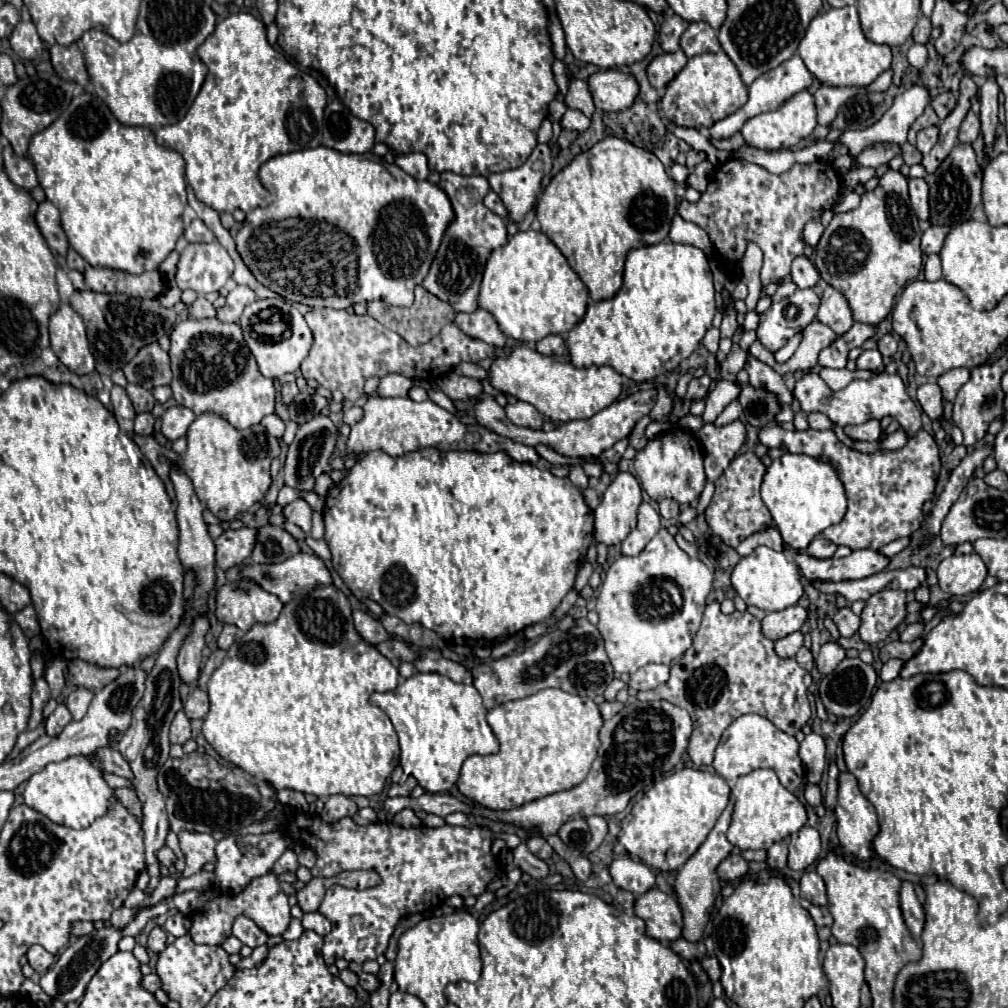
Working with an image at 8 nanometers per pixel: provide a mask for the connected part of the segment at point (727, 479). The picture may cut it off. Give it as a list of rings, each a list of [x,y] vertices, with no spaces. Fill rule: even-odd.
[[[746,451],[736,455],[728,465],[728,469],[716,479],[714,495],[710,505],[706,507],[704,517],[712,533],[718,535],[728,547],[738,547],[746,537],[774,527],[772,515],[760,499],[760,485],[764,475],[766,475],[766,465],[762,463],[762,459],[756,453]]]

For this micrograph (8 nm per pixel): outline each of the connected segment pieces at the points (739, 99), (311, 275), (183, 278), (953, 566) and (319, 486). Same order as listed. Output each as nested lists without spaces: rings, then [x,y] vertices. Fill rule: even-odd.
[[[724,51],[704,53],[688,59],[688,65],[666,89],[666,95],[660,99],[660,105],[668,121],[682,127],[710,127],[712,123],[728,117],[738,111],[748,101],[748,87],[742,83],[742,77],[736,65],[728,59]]]
[[[320,145],[316,149],[304,149],[304,151],[286,153],[286,155],[276,155],[276,157],[272,157],[270,161],[266,161],[260,167],[260,181],[272,193],[274,201],[272,201],[272,205],[268,205],[264,209],[254,209],[254,211],[250,211],[246,215],[244,227],[236,235],[238,253],[244,259],[244,263],[248,265],[248,269],[252,271],[252,275],[264,287],[276,291],[278,295],[282,295],[288,301],[304,303],[304,305],[308,305],[312,309],[324,309],[324,307],[348,309],[348,307],[352,307],[356,303],[374,301],[374,299],[382,299],[382,301],[386,301],[390,305],[398,305],[398,307],[410,307],[414,303],[414,287],[424,281],[424,277],[426,277],[426,273],[430,269],[430,263],[432,263],[432,259],[434,259],[434,255],[438,251],[438,245],[442,241],[442,235],[444,235],[448,223],[454,217],[454,211],[452,211],[452,205],[448,203],[448,197],[438,185],[432,185],[428,181],[412,179],[408,173],[398,169],[396,164],[384,162],[384,165],[382,165],[380,159],[374,157],[372,153],[344,155],[340,151],[334,151],[334,149],[328,149],[328,147]]]
[[[188,243],[180,251],[180,261],[178,261],[178,271],[176,271],[176,283],[178,287],[184,289],[194,289],[200,295],[218,291],[220,287],[226,285],[226,281],[232,277],[234,263],[228,251],[220,243]]]
[[[952,555],[938,567],[938,585],[948,595],[970,595],[978,591],[988,575],[980,555]]]
[[[322,474],[315,481],[314,491],[318,495],[326,497],[333,485],[334,482],[331,480],[330,476],[328,474]]]

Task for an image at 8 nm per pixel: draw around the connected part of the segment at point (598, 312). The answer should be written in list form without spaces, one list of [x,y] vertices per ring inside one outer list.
[[[674,241],[632,249],[622,289],[606,301],[590,303],[584,319],[568,333],[566,345],[576,367],[612,365],[636,383],[654,381],[690,357],[716,313],[716,291],[702,249]]]

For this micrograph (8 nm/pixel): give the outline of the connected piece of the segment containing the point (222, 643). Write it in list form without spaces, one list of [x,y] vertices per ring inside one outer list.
[[[224,625],[222,633],[220,633],[220,637],[218,637],[218,647],[226,651],[232,643],[235,643],[236,633],[238,633],[238,627],[236,627],[236,625]]]

